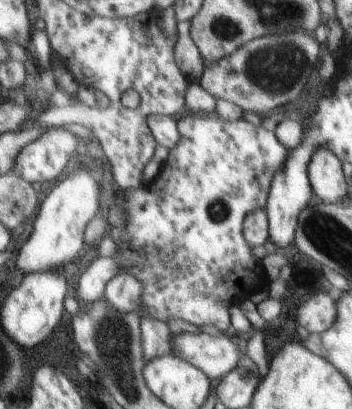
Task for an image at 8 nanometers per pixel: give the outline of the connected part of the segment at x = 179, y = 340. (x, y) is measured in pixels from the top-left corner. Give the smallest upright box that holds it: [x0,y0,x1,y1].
[171,332,245,381]

